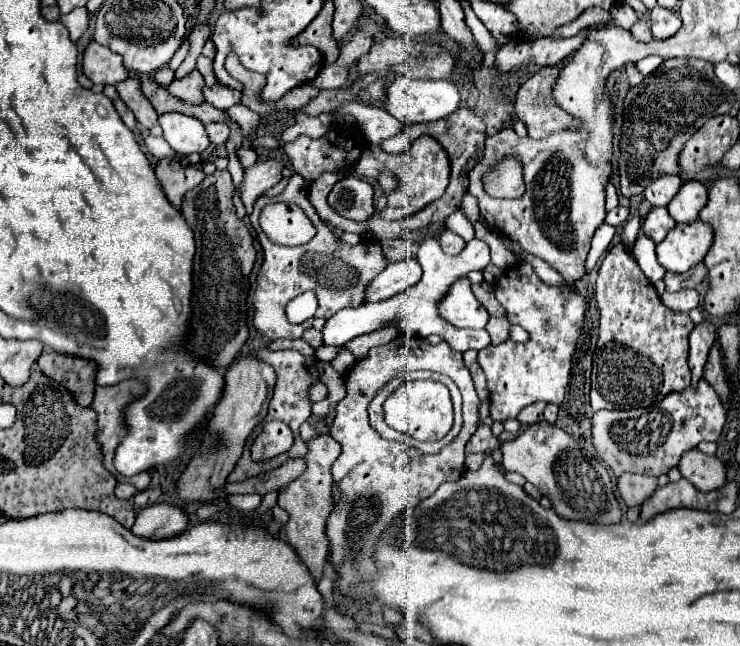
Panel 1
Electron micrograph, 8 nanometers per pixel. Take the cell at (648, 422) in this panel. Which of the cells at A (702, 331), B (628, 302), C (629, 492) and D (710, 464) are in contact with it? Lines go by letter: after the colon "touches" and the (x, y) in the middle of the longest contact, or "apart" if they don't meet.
A: touches (697, 384)
B: touches (643, 406)
C: touches (638, 473)
D: touches (684, 453)

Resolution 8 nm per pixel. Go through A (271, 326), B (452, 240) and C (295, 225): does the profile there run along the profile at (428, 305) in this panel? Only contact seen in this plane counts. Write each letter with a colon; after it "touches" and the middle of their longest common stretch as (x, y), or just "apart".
A: touches (337, 311)
B: touches (448, 253)
C: apart

